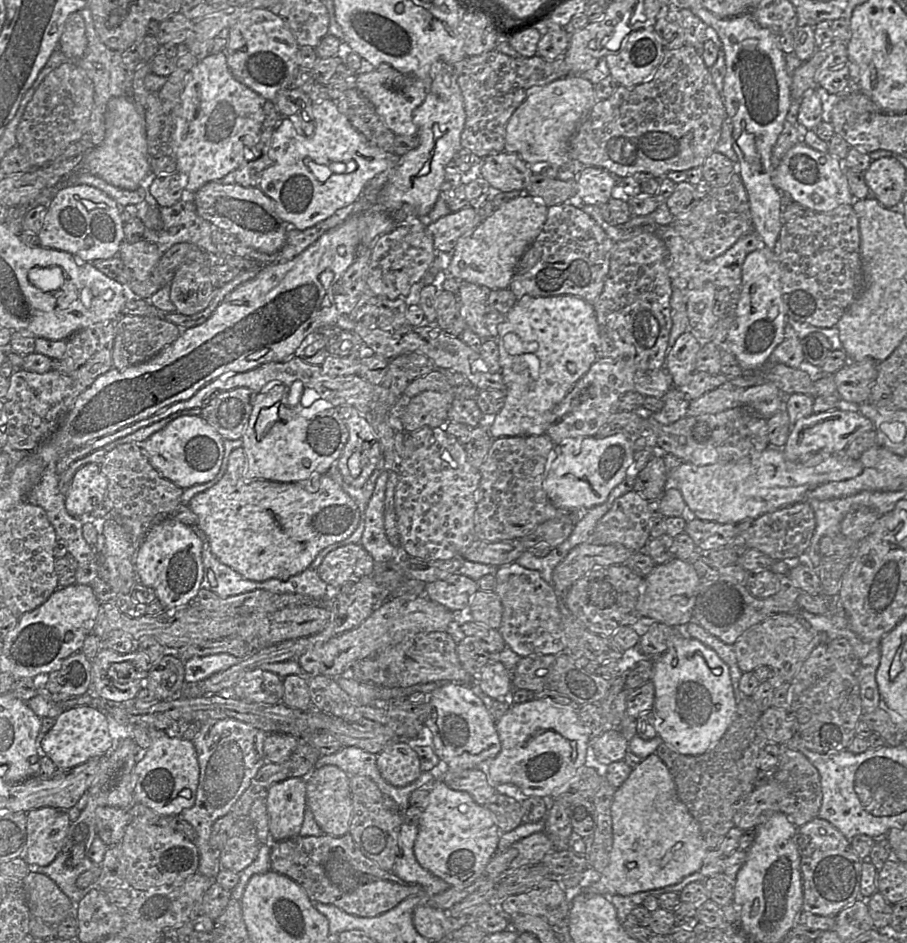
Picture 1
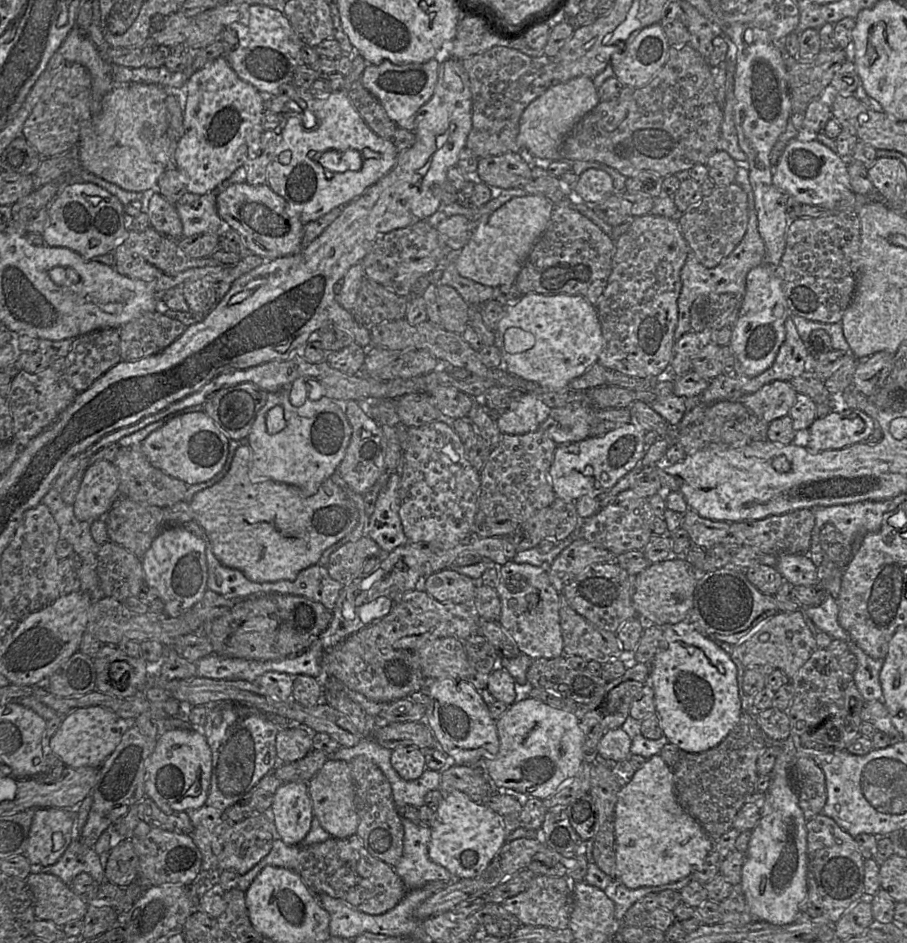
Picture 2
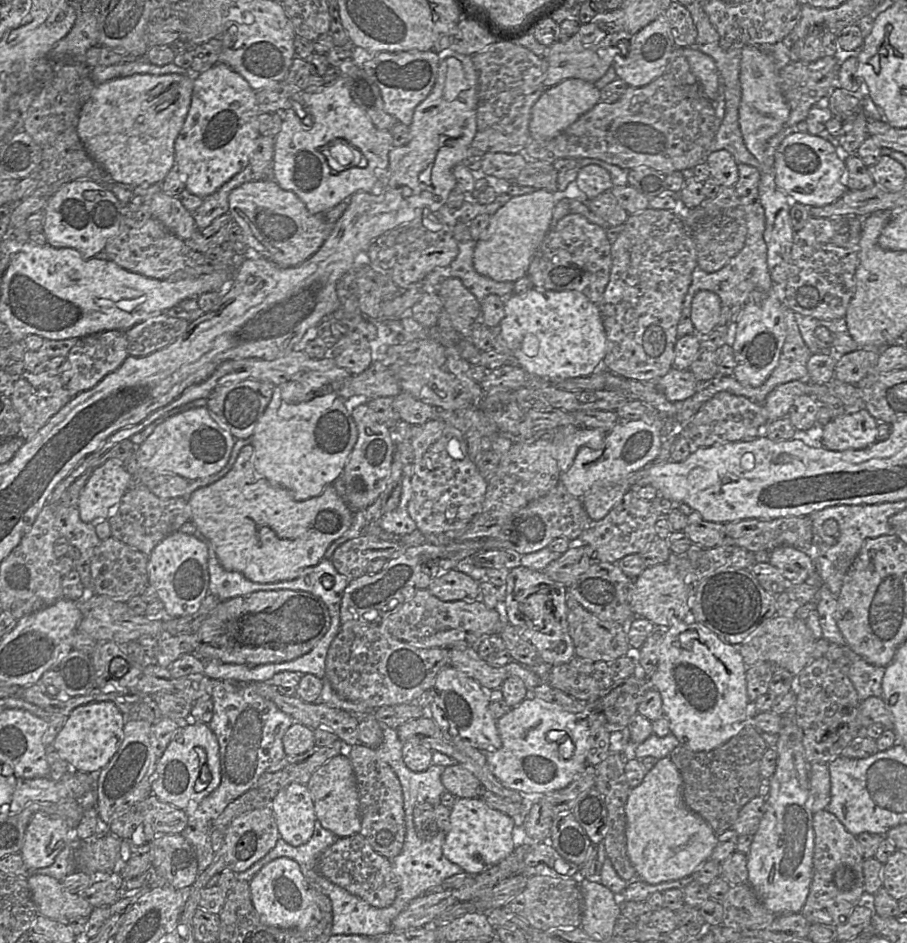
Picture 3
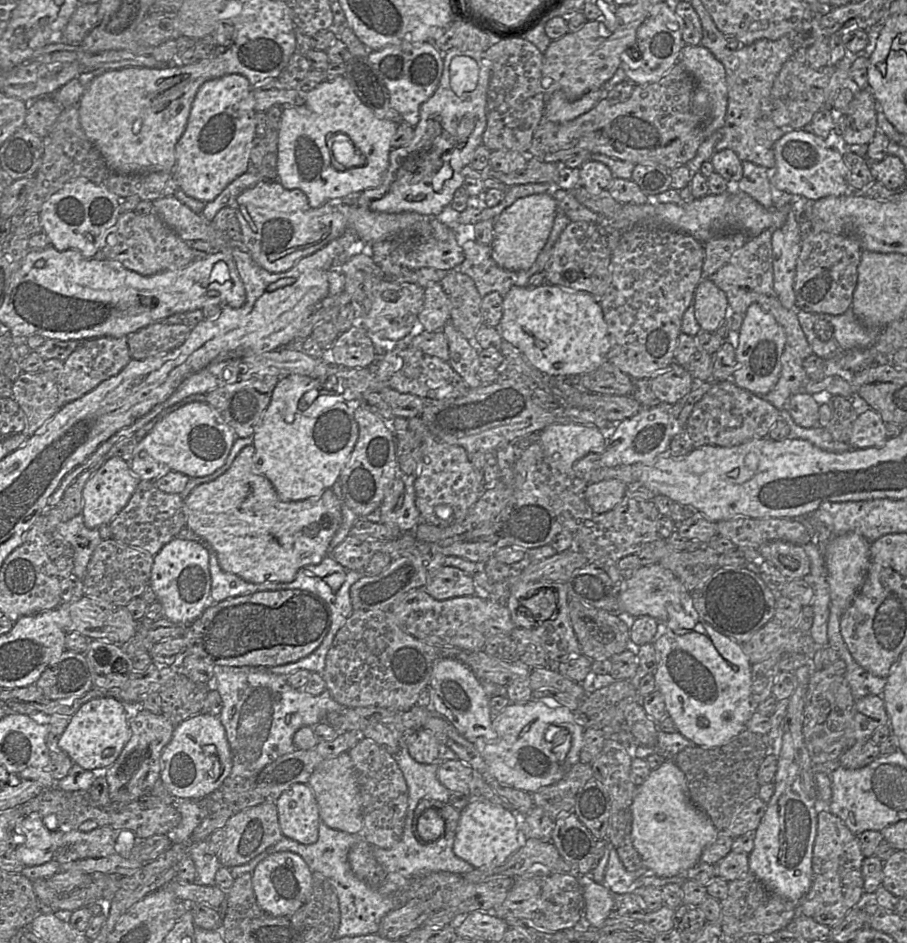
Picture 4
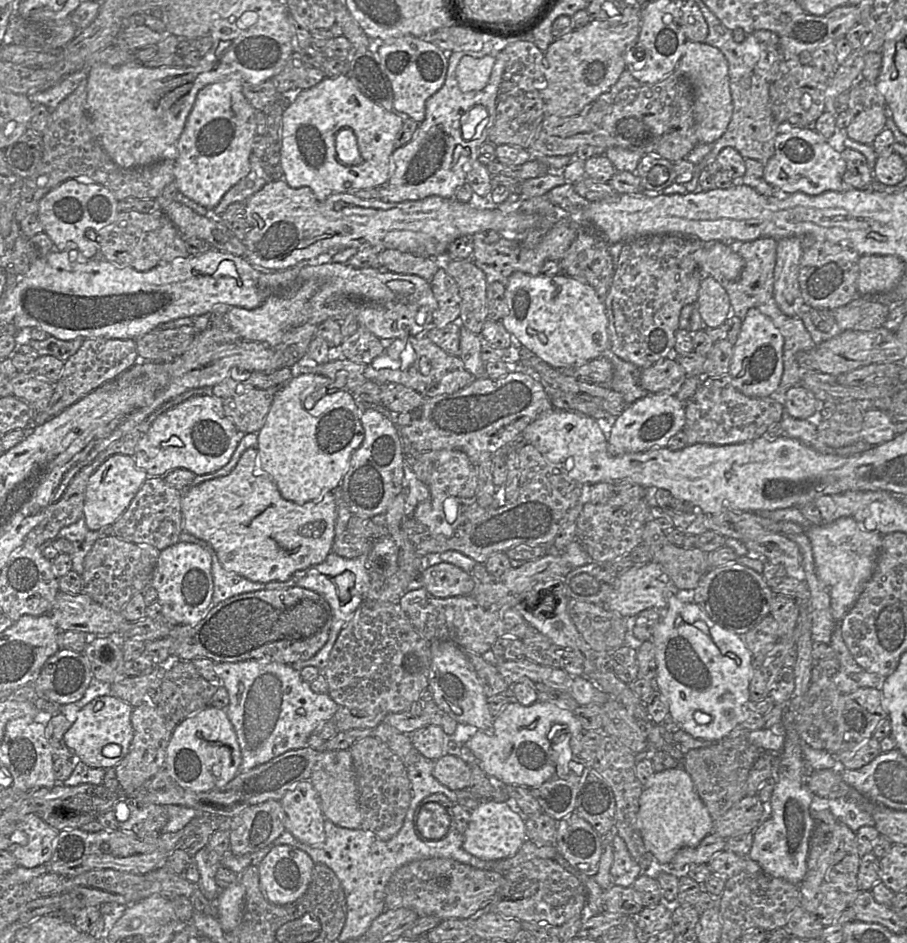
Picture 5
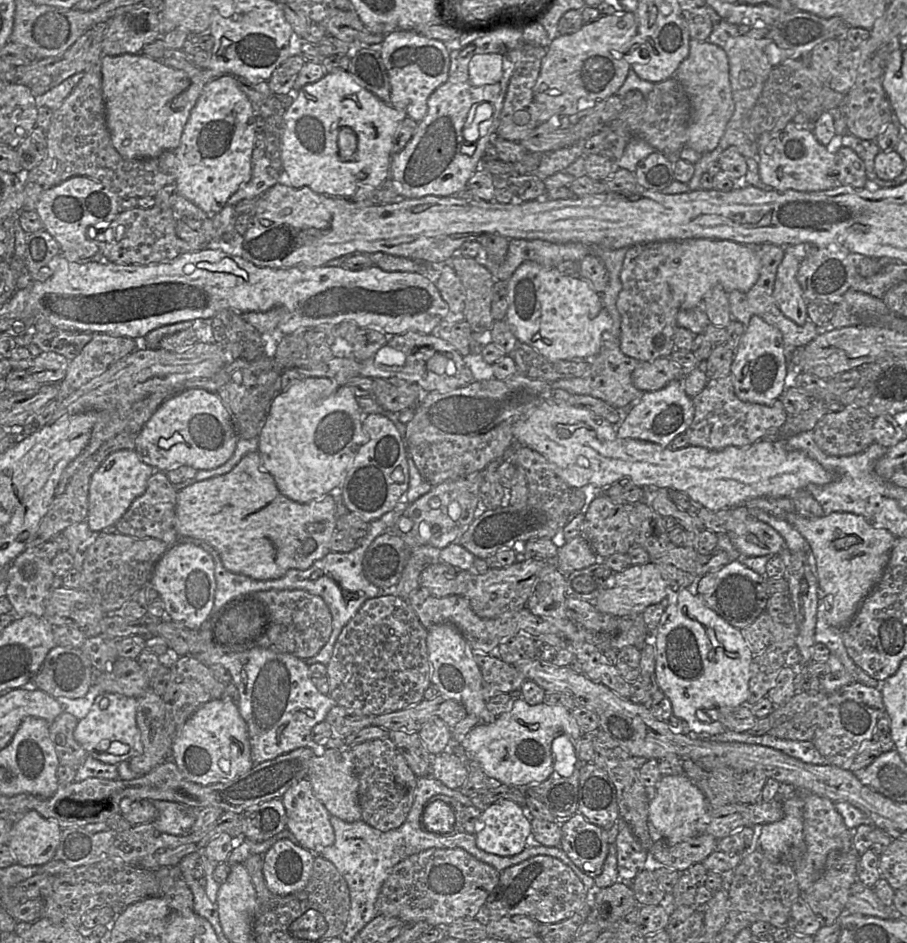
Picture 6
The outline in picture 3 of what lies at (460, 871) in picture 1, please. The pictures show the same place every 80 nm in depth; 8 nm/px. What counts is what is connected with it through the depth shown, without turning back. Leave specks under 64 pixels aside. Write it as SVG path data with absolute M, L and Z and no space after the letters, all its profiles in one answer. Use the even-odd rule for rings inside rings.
M458 798L451 808L450 829L442 846L443 855L464 872L479 875L509 856L515 845L512 840L513 819L488 806L480 798Z

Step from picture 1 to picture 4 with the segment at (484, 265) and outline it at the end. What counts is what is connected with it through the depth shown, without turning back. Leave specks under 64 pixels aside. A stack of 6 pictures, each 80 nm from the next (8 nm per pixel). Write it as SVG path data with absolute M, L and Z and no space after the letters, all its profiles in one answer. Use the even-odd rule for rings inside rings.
M547 192L516 200L494 221L494 238L490 244L493 260L509 271L529 269L547 242L556 214L557 203Z

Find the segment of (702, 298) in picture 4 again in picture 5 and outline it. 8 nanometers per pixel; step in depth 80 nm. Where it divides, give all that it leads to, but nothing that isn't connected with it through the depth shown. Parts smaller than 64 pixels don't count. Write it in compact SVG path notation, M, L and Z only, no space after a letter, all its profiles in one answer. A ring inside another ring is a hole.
M706 277L701 281L695 306L707 328L721 326L732 314L727 291L713 277Z

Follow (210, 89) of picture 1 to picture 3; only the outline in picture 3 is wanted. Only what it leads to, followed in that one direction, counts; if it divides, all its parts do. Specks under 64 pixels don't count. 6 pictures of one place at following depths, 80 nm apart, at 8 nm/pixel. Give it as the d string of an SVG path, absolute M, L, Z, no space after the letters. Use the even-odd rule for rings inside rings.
M216 63L209 69L194 74L190 108L174 144L175 168L182 175L186 190L205 198L248 166L249 158L260 136L259 114L256 92L240 74L228 65Z

